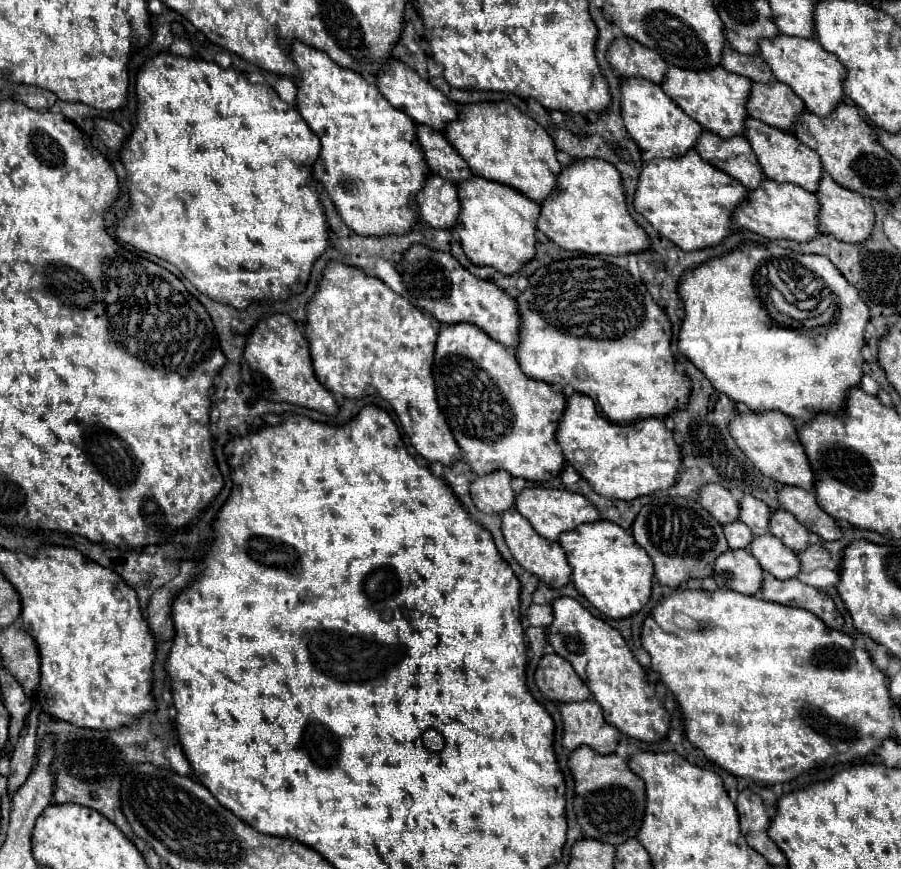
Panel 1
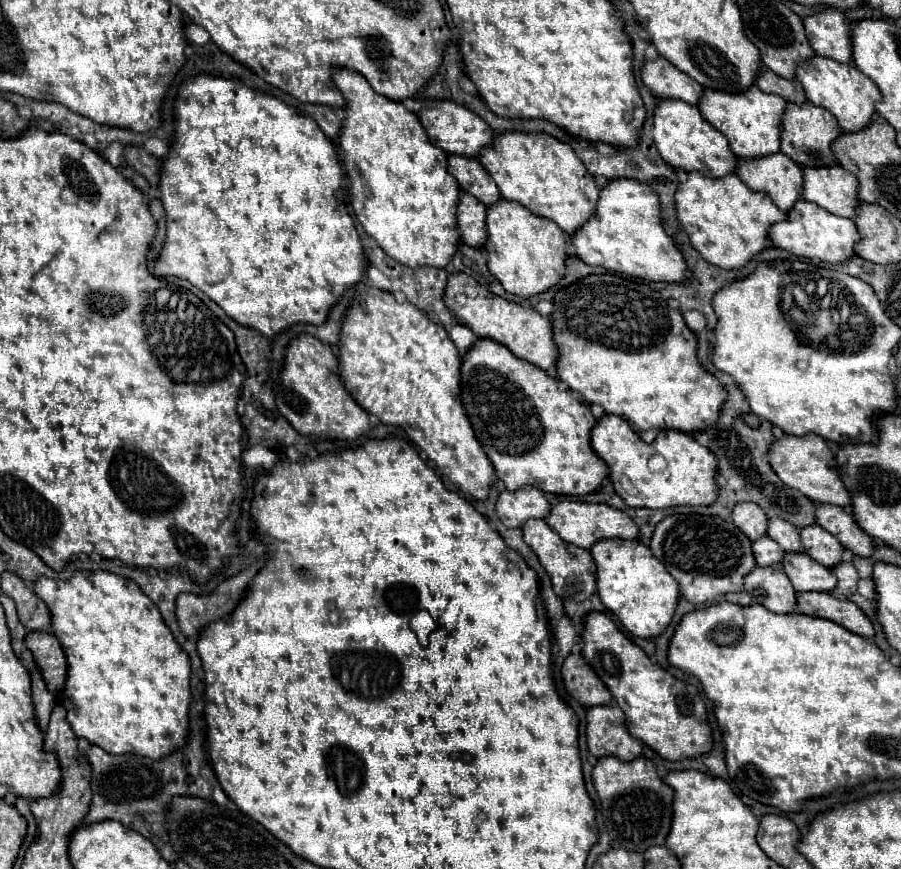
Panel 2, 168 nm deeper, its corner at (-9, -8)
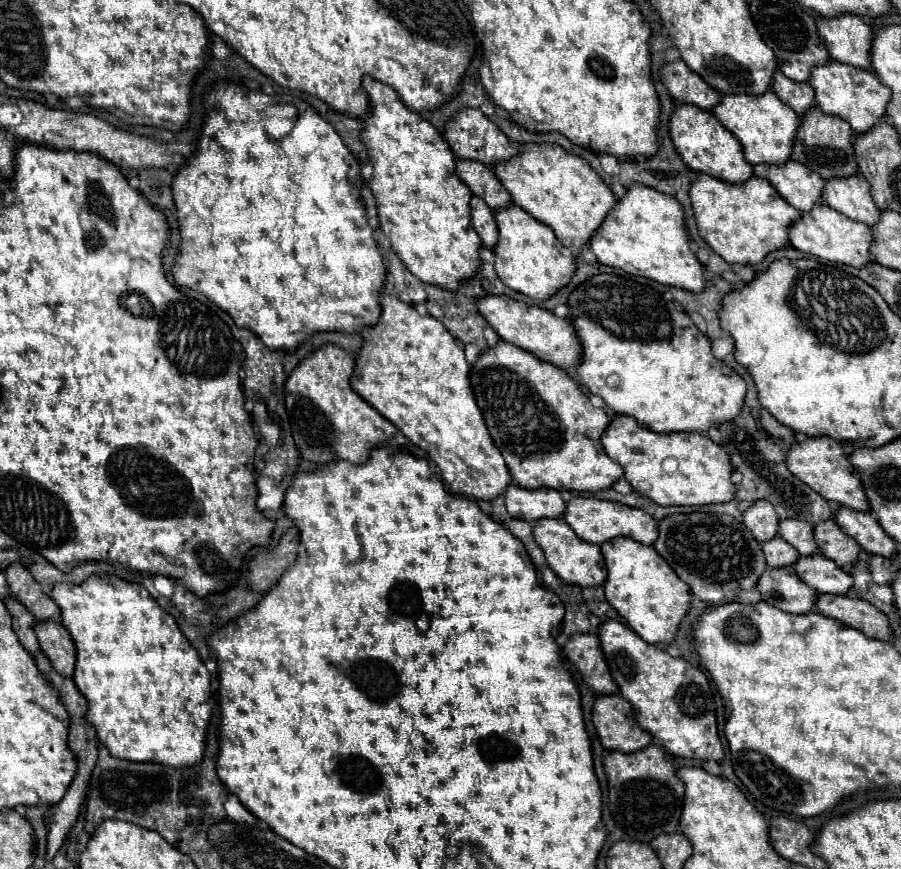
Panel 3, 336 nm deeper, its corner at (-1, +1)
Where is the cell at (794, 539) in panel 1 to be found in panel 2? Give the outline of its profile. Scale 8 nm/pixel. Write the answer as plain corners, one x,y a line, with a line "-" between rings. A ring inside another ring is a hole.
806,526
800,528
802,538
802,552
806,552
810,558
820,562
826,568
836,566
842,560
842,544
822,526

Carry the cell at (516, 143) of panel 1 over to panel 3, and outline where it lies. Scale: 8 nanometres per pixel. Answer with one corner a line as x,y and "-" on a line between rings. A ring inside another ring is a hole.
520,145
518,157
498,163
494,167
494,173
498,175
502,185
508,189
508,193
512,195
512,201
518,207
522,207
526,213
530,213
534,219
542,221
544,225
552,227
552,231
562,241
562,245
574,247
576,251
580,251
582,247
586,247
592,241
594,233
600,229
606,215
618,203
612,189
600,179
600,175
582,157
570,155
558,145

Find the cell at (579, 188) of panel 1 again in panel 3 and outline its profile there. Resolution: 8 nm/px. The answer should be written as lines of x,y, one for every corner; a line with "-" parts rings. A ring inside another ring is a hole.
640,183
632,185
626,195
618,199
618,205
608,213
602,229
598,229
590,241
590,249
602,265
622,269
630,275
648,277
690,293
702,293
706,287
702,263
690,249
684,207
674,197

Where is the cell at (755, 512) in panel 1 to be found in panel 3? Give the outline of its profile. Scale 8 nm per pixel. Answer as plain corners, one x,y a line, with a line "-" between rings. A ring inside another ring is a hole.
784,519
780,521
780,537
788,541
802,557
812,555
818,551
818,545
814,541
814,525
808,521
798,521
798,519

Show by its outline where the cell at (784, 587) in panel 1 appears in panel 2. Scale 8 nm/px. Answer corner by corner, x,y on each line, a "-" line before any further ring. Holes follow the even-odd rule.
800,592
796,596
796,610
808,616
832,620
864,638
872,638
874,634
872,624
854,602
834,598
828,592

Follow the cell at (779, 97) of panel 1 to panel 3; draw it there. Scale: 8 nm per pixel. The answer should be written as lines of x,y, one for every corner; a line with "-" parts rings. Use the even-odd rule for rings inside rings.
814,107
810,109
810,113
806,113
806,117
802,117
802,125
798,129
798,137
792,149
792,159
802,165
808,165
824,179
858,175
858,163
854,157
854,137
856,133
844,119
836,115
826,115
818,107

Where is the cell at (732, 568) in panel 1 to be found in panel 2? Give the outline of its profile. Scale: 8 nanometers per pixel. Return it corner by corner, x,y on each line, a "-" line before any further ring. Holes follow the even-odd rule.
756,566
744,576
744,590
764,608
776,614
794,612
796,590
786,580
786,574
776,566

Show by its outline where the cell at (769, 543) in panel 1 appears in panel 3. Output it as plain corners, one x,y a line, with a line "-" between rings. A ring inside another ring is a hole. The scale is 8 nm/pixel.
820,553
800,557
794,569
802,577
802,581
806,581
818,593
846,595
854,587
852,577
846,571
842,571
834,561
830,561

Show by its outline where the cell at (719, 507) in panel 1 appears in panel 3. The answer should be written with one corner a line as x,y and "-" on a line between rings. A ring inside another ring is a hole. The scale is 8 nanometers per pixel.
758,501
744,513
744,525
754,533
754,537
764,543
778,537
780,517
768,501

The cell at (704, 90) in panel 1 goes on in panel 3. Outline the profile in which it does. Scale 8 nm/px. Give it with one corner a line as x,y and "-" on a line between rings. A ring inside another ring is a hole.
766,91
762,97
750,97
750,95
724,95
718,107
712,111
716,119
738,137
738,141
744,147
746,161
750,165
784,165
790,161
792,145
800,127
800,117
782,103
774,91

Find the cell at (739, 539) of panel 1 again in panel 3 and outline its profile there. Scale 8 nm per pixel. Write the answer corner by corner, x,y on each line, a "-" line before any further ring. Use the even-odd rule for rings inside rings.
774,537
774,541
762,543
762,549
770,567
790,567
800,559
800,553
794,551
794,547
782,537

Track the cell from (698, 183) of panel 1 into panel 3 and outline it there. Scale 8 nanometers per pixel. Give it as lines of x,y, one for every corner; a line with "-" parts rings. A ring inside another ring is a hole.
700,175
692,183
690,199
702,239
728,263
756,265
762,263
768,253
788,247
788,229
802,215
762,177
750,177
746,183
736,185
710,175

